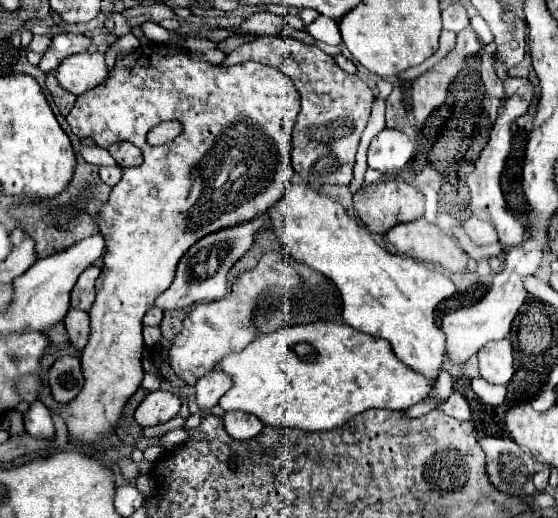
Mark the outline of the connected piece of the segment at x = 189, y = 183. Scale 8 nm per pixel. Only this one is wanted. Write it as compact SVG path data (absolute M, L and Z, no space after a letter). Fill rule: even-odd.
M153 42L149 46L139 46L135 52L117 58L115 70L111 72L107 82L97 86L95 90L89 90L87 94L81 94L77 98L73 110L65 116L69 126L71 126L71 130L73 130L73 134L79 136L79 138L89 136L89 138L93 138L97 142L98 146L105 149L111 145L111 142L121 142L121 140L123 142L131 142L131 144L137 146L143 152L143 164L135 166L135 168L125 168L123 170L121 182L117 186L113 186L109 200L99 210L101 232L103 232L103 238L105 238L105 256L103 256L101 276L97 278L97 284L95 284L97 298L95 298L95 302L93 302L93 306L89 310L89 316L91 316L91 336L89 336L87 346L81 350L81 370L83 370L83 376L85 376L85 386L77 394L77 398L67 402L67 404L57 404L51 395L48 384L43 383L40 390L39 399L48 408L51 408L51 412L59 414L65 420L69 438L73 438L75 442L81 442L81 446L85 446L85 448L93 448L93 446L101 444L103 438L109 438L115 432L127 400L135 394L135 390L139 388L139 384L143 380L143 368L141 368L143 316L155 304L157 296L161 292L165 292L167 286L171 286L171 282L175 280L177 262L187 252L187 248L191 248L199 238L203 238L203 234L209 234L211 230L219 230L223 226L233 226L235 222L247 222L247 218L255 218L255 216L267 212L283 196L291 176L293 176L291 156L289 154L291 154L291 130L293 130L297 114L299 114L299 92L295 90L295 84L285 74L281 74L279 70L269 68L269 66L261 66L259 62L245 62L245 64L237 64L237 66L229 66L229 68L211 66L205 60L201 60L201 56L195 54L195 52L193 54L191 52L167 54L167 50L163 50L163 44L159 44L159 42ZM169 120L179 120L183 124L181 136L177 136L173 142L167 142L167 144L163 145L152 146L147 144L147 140L145 140L147 132L151 128L155 128L157 124L169 122Z

